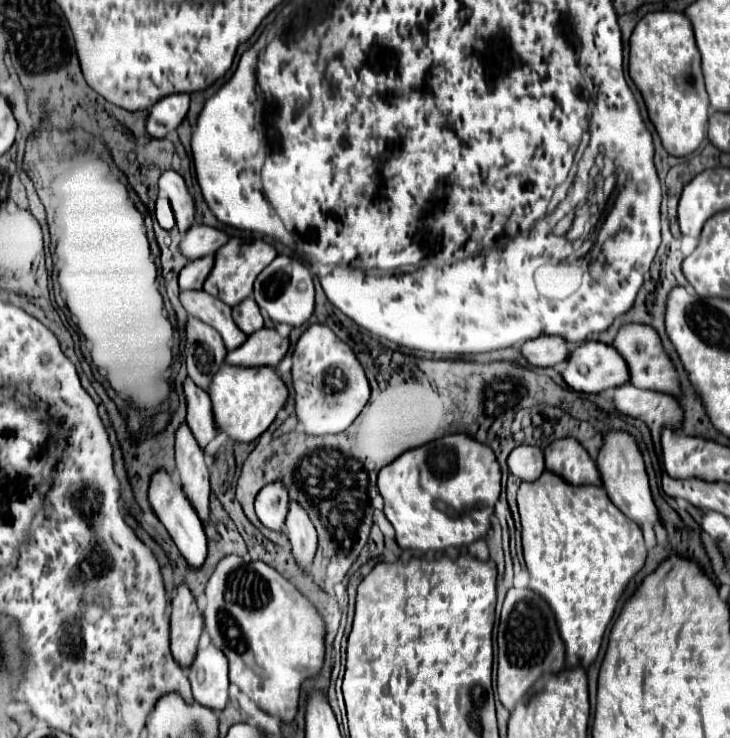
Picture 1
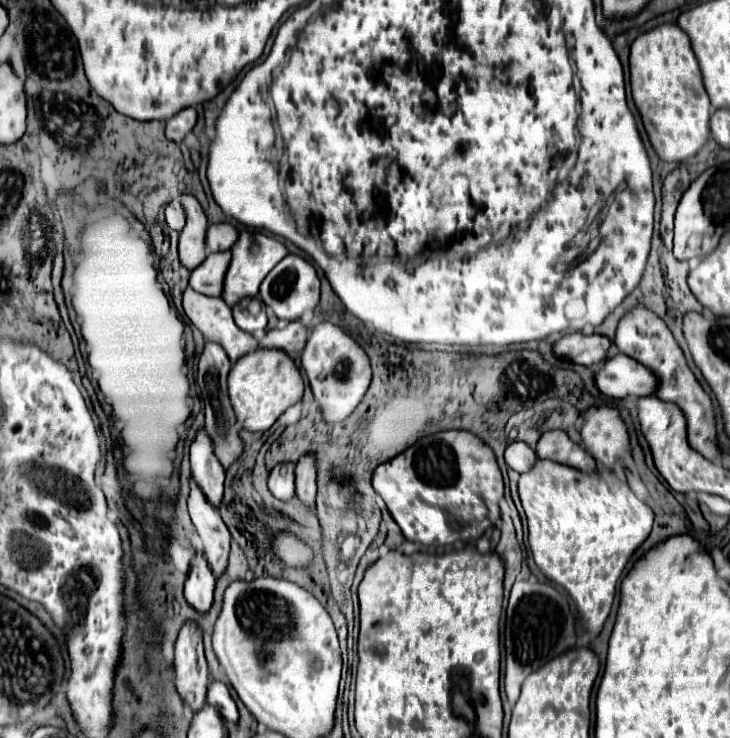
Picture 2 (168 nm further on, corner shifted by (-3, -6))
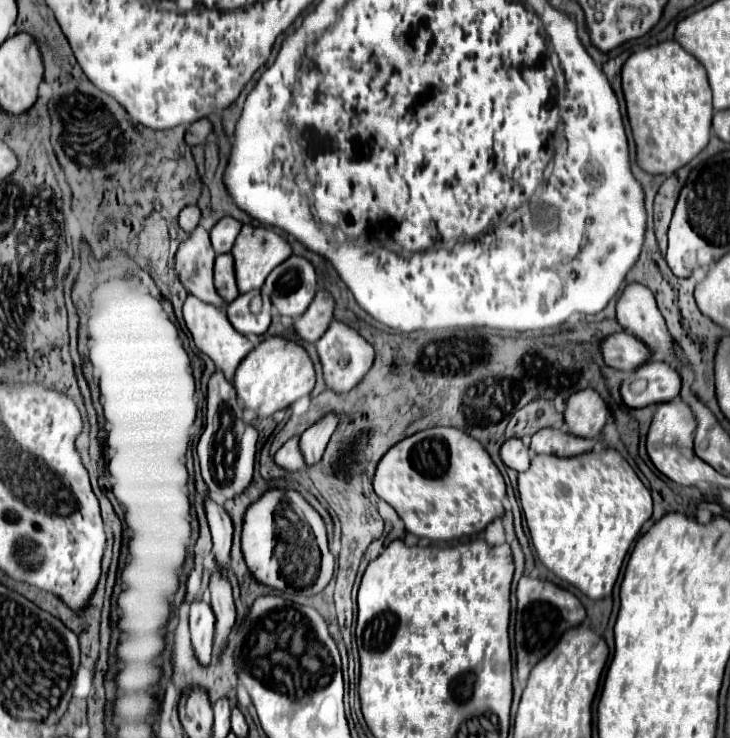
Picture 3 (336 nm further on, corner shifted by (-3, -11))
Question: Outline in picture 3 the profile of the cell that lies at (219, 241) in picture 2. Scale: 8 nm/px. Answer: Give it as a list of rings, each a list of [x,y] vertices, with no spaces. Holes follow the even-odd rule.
[[[223,217],[213,229],[211,229],[211,243],[217,255],[229,253],[237,235],[241,231],[241,223],[233,217]]]

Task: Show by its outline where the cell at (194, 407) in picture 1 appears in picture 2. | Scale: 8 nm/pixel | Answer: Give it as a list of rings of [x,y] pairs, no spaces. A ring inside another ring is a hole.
[[[199,428],[197,436],[191,442],[191,472],[197,478],[197,484],[201,486],[203,494],[209,496],[215,506],[219,506],[223,494],[225,468],[215,456],[213,440],[205,428]]]

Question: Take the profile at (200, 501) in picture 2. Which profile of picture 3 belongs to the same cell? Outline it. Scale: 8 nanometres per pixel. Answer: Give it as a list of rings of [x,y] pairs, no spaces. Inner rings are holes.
[[[217,569],[211,575],[209,591],[211,591],[211,607],[215,615],[215,651],[221,653],[227,647],[227,639],[237,617],[231,597],[231,585],[223,571]]]

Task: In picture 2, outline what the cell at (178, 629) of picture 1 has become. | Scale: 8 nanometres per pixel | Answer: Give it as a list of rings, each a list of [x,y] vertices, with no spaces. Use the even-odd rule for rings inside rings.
[[[187,620],[175,642],[177,692],[191,710],[205,706],[207,662],[203,654],[203,632],[193,620]]]

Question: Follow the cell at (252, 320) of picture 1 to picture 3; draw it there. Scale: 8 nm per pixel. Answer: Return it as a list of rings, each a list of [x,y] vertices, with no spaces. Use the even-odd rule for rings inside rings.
[[[241,293],[233,303],[227,305],[227,317],[231,321],[231,325],[245,333],[255,333],[255,335],[263,335],[271,323],[271,303],[263,301],[263,309],[261,313],[251,313],[249,303],[253,299],[253,293]]]

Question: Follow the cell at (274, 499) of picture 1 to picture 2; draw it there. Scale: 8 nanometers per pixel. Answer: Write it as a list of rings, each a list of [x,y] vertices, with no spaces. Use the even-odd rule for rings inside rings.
[[[281,464],[269,472],[269,482],[267,482],[269,492],[281,502],[287,502],[293,498],[293,480],[295,480],[293,470],[295,470],[293,464]]]

